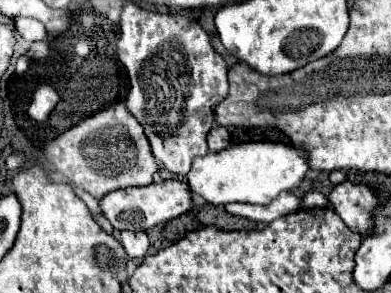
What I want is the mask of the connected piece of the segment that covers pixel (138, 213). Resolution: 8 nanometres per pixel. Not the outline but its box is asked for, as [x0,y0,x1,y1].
[100,179,192,231]

